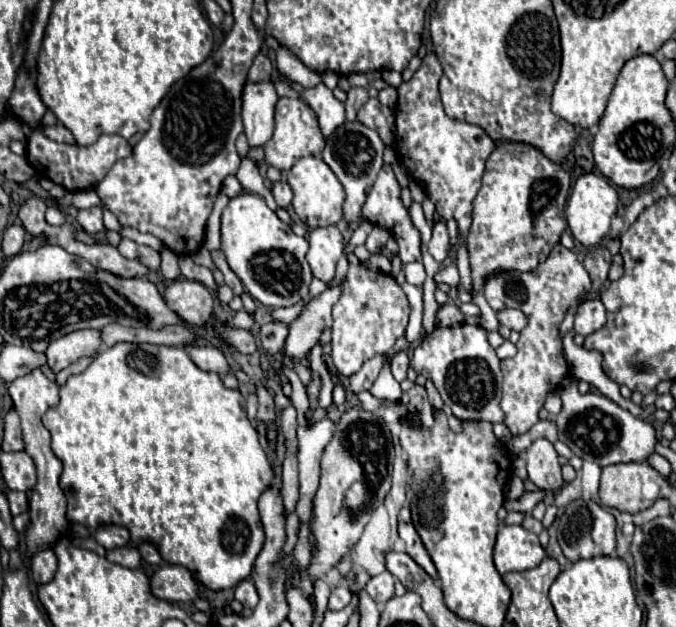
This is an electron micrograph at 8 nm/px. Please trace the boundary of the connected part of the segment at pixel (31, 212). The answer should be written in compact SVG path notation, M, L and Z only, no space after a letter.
M31 197L27 199L21 209L19 209L19 219L23 223L23 227L27 225L29 229L33 231L39 231L39 229L45 229L45 209L47 209L47 203L39 197Z

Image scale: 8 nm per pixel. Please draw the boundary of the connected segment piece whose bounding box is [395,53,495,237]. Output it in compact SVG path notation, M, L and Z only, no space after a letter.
M427 53L413 77L397 87L399 99L395 107L397 135L395 147L405 169L425 187L427 197L435 203L443 219L455 219L459 235L467 237L473 221L473 199L481 187L485 161L495 149L495 143L479 127L457 121L445 115L439 97L439 79L443 65L435 53Z

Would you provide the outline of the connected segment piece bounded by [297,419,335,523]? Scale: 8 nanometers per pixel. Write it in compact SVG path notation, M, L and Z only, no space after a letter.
M321 419L313 427L299 429L299 481L301 481L301 497L297 501L299 521L309 523L309 509L313 501L313 493L317 489L319 477L319 457L321 449L329 443L333 435L335 423L331 419Z

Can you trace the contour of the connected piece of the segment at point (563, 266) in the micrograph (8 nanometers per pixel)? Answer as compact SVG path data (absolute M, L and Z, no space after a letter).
M555 245L549 257L539 263L533 271L499 271L485 279L483 293L493 309L515 307L521 309L529 323L519 334L517 355L513 359L501 361L503 373L503 399L501 409L505 413L505 425L513 437L523 435L533 427L539 417L539 409L545 403L547 393L559 389L561 379L569 375L569 367L563 355L559 339L559 323L563 321L569 307L577 307L579 301L591 293L591 279L573 251L563 245Z

